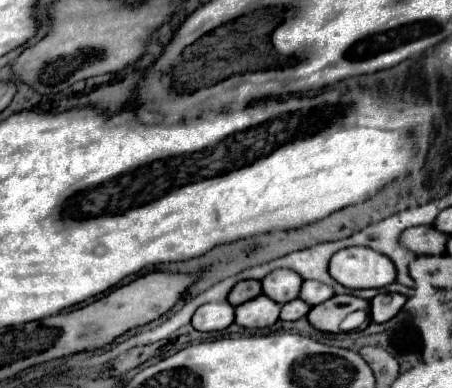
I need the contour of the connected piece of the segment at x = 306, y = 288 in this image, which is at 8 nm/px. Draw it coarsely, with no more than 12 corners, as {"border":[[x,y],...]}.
{"border":[[305,280],[299,298],[317,306],[333,296],[331,286]]}

